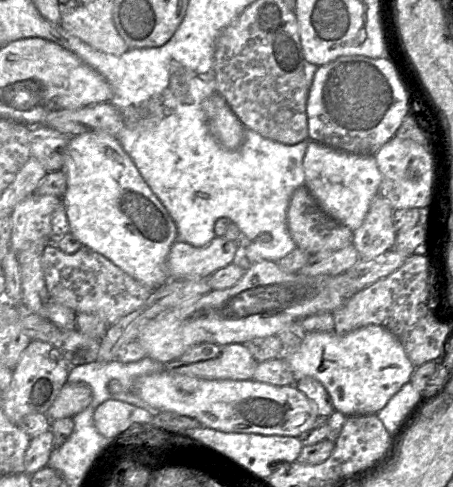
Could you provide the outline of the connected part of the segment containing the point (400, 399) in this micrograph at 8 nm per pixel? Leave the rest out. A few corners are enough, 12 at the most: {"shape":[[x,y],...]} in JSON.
{"shape":[[409,382],[376,414],[389,434],[421,393]]}

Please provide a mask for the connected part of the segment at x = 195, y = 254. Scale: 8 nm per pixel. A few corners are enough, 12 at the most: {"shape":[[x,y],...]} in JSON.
{"shape":[[176,240],[172,279],[208,278],[233,263],[235,241],[195,247]]}

